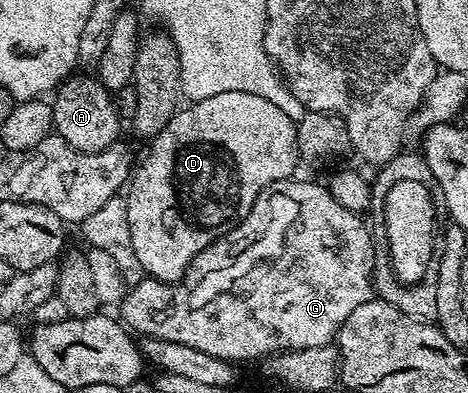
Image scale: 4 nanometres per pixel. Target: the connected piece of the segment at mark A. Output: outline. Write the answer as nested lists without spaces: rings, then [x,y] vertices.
[[[71,76],[60,84],[55,95],[52,99],[53,128],[75,151],[100,153],[117,144],[122,120],[111,92],[105,90],[97,78]]]

